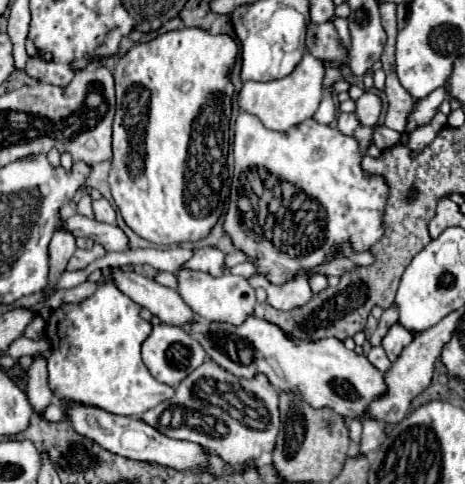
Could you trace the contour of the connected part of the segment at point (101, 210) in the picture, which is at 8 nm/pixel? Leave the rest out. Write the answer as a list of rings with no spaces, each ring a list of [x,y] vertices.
[[[107,199],[93,201],[93,211],[95,211],[95,219],[97,219],[97,221],[115,225],[115,209],[111,207],[111,203],[109,203]]]

